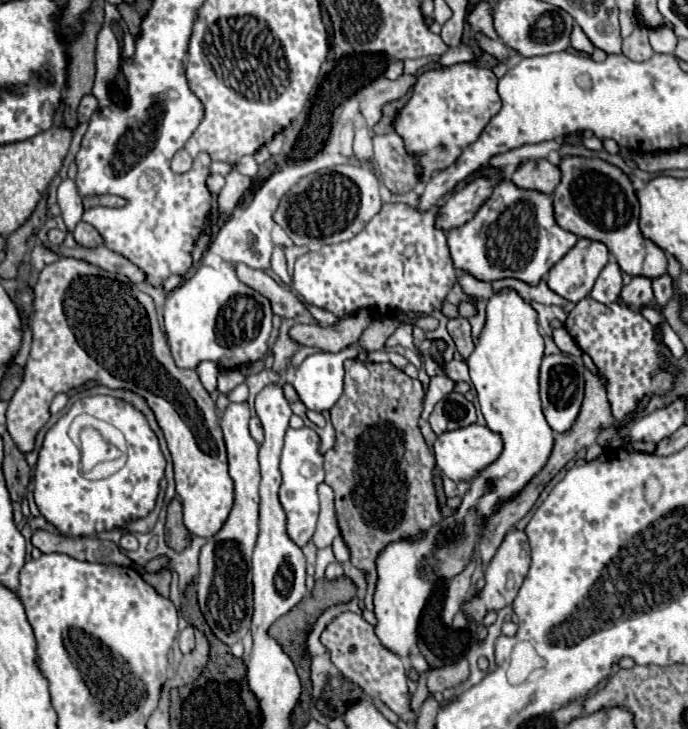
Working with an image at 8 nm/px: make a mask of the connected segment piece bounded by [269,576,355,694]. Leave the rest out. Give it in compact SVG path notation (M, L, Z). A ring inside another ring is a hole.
M341 576L337 580L317 580L315 582L315 588L311 590L309 596L305 596L287 616L279 618L271 628L269 628L269 636L277 640L277 644L281 644L283 652L289 654L289 658L293 660L293 664L297 666L299 670L299 678L303 682L303 688L305 688L305 694L309 692L311 688L311 680L309 680L309 666L311 666L311 656L309 656L309 650L307 650L307 634L311 630L311 624L323 614L323 610L339 604L339 602L349 602L351 598L355 596L355 586L349 582L347 576Z

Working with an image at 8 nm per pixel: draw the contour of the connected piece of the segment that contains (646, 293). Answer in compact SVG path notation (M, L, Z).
M635 276L631 280L631 284L627 284L621 292L621 300L623 304L639 310L641 306L647 306L653 300L653 290L651 290L651 280L645 276Z

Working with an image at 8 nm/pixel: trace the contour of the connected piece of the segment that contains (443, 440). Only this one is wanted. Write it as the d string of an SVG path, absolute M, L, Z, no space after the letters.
M469 424L465 428L457 428L453 432L445 432L443 436L437 438L435 442L435 458L437 458L437 466L453 480L453 482L461 482L461 480L473 480L483 468L487 468L489 464L493 464L499 454L503 450L503 440L497 432L489 430L487 426L479 426L479 424Z

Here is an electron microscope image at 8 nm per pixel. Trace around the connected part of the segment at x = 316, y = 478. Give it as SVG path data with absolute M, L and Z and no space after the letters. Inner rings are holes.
M303 426L303 428L287 428L285 434L285 446L281 454L281 474L283 474L283 484L279 490L279 500L283 504L283 510L287 514L287 532L295 544L305 546L313 532L315 532L315 522L319 514L319 500L317 500L317 486L323 482L323 454L319 452L319 436L315 430Z

